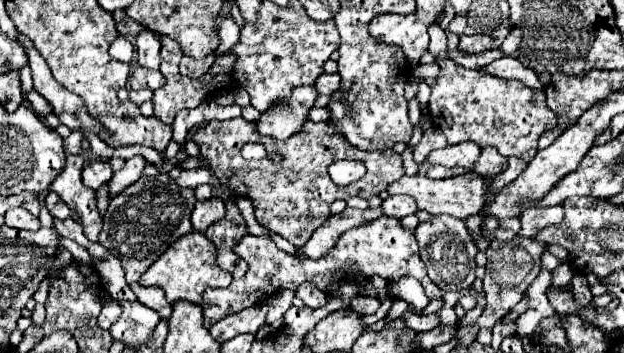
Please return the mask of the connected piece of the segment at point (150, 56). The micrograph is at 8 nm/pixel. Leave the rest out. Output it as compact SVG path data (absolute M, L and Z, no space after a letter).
M143 29L135 37L135 47L137 47L137 61L141 67L147 69L159 69L161 63L161 37L149 29Z

